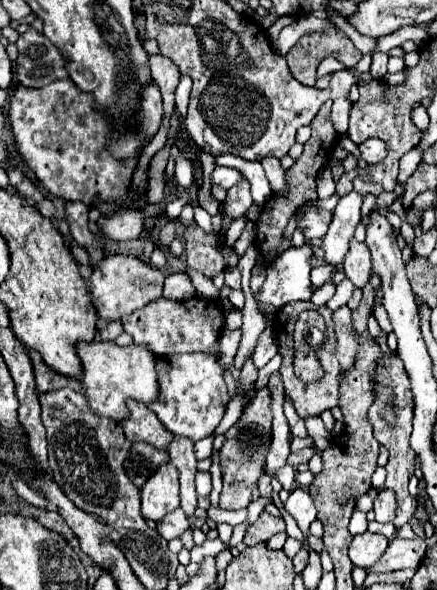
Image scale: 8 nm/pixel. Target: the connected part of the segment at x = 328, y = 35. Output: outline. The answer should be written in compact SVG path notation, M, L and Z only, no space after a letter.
M337 28L309 32L301 36L285 58L295 80L299 80L305 86L315 86L317 66L327 56L337 58L347 68L353 68L361 60L361 52Z

